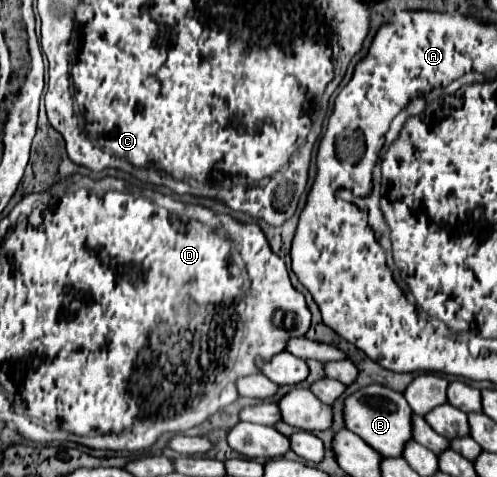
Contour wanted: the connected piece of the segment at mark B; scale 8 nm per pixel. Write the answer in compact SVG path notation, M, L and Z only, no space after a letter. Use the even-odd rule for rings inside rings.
M369 384L345 396L343 422L347 430L363 438L381 456L401 456L407 440L411 440L411 408L407 400L403 400L403 394L381 384Z

